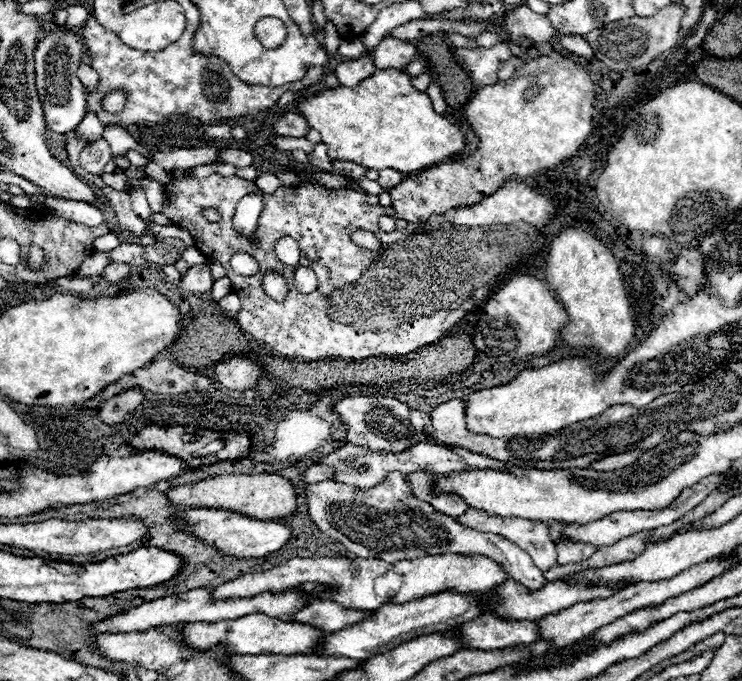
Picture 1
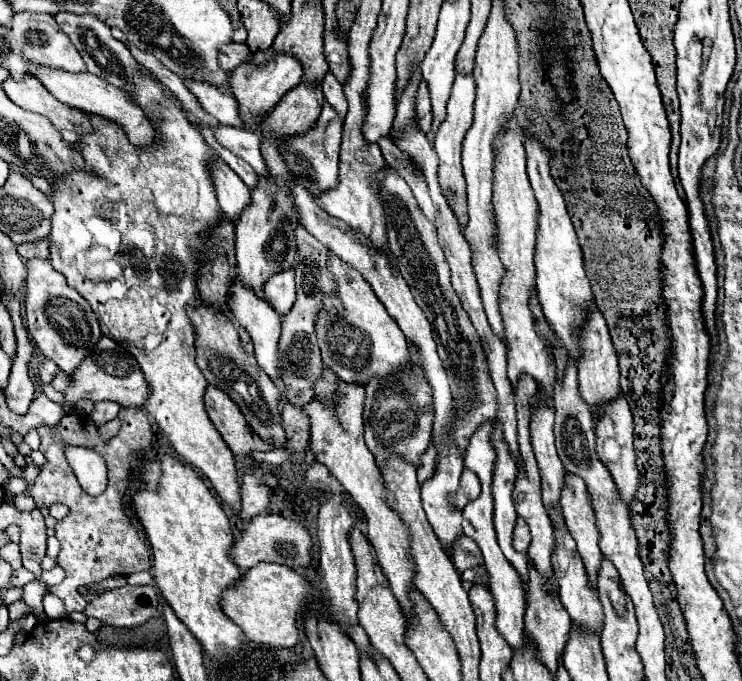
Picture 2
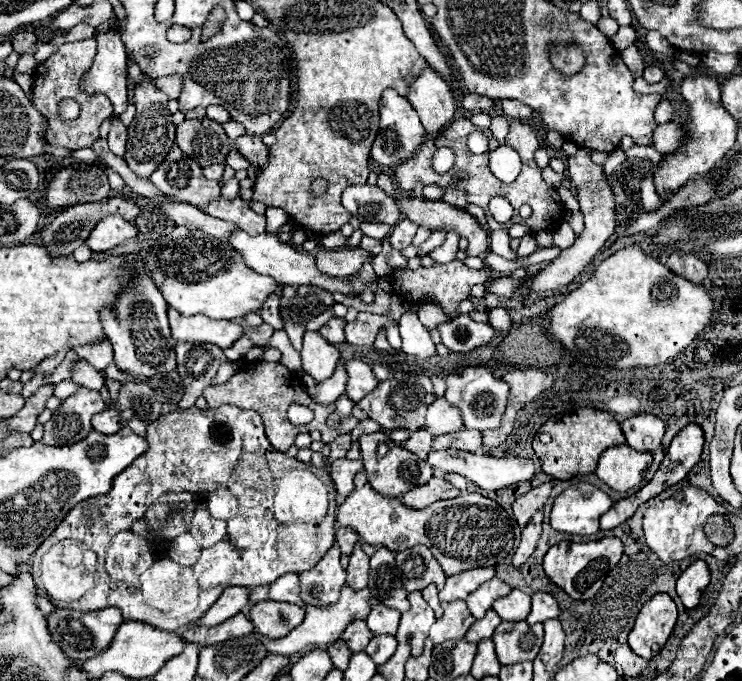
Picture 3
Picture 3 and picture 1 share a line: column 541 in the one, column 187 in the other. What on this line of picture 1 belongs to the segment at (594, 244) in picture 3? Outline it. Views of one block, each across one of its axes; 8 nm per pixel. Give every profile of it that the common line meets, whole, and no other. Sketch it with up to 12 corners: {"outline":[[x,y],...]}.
{"outline":[[196,264],[182,276],[178,288],[204,296],[214,278],[206,264]]}

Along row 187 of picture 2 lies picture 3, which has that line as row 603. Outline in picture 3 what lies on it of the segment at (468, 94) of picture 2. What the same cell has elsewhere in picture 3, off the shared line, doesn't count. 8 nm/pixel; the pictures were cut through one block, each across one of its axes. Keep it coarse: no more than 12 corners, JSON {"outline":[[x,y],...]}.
{"outline":[[442,602],[430,628],[434,644],[462,640],[476,622],[466,602]]}

